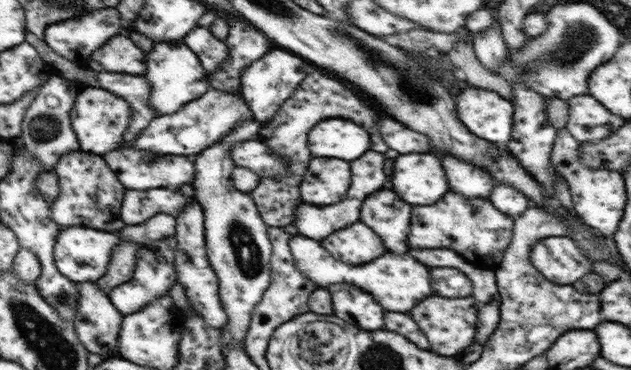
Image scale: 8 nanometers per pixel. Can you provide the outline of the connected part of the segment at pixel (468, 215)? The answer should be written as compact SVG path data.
M447 192L445 198L441 198L439 202L431 204L431 206L415 206L413 208L413 212L411 212L411 232L409 232L407 244L409 244L411 250L417 250L417 248L449 248L449 250L463 254L463 258L469 260L477 268L491 268L491 266L496 267L502 261L505 249L511 244L513 224L513 216L499 211L488 198L475 197L467 200L465 196L459 196L455 192Z

